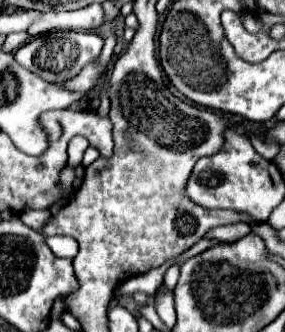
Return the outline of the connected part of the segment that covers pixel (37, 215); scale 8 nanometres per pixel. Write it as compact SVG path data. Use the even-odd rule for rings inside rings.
M27 210L27 212L21 212L21 214L19 214L19 218L21 218L27 226L31 226L31 228L35 228L35 230L41 230L41 226L47 222L49 216L51 216L49 210Z

